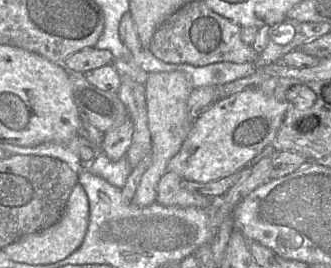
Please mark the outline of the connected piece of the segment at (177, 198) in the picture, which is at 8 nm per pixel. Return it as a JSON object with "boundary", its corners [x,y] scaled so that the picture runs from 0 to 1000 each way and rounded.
{"boundary":[[[502,634],[474,687],[468,754],[492,769],[622,780],[647,735],[568,716],[547,694],[550,675],[538,649]]]}

